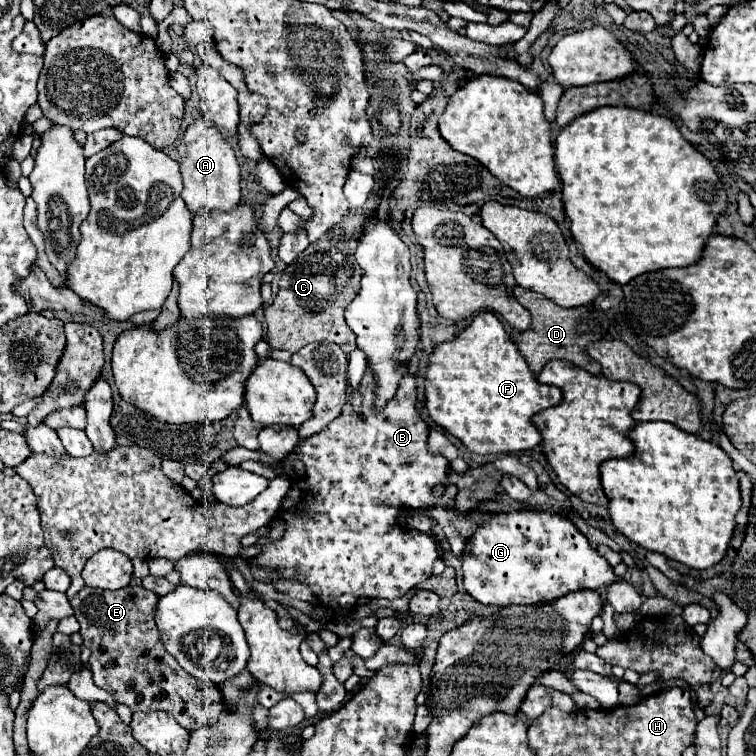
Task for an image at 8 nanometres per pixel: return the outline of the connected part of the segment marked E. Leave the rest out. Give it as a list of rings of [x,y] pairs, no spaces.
[[[85,586],[73,600],[71,606],[75,610],[75,618],[81,624],[79,634],[83,636],[83,644],[91,650],[91,672],[93,680],[99,688],[107,690],[115,702],[127,704],[133,712],[143,712],[143,710],[165,710],[175,716],[175,720],[187,728],[187,730],[197,730],[203,726],[211,726],[219,720],[221,712],[225,710],[225,700],[217,684],[205,682],[201,678],[195,678],[193,674],[185,672],[171,654],[163,650],[163,644],[159,640],[159,632],[155,626],[155,620],[151,618],[151,608],[157,602],[157,594],[151,590],[145,590],[143,586],[125,586],[115,592],[99,590],[99,588],[89,588]]]

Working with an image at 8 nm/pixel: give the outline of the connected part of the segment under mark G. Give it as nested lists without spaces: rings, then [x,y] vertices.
[[[537,508],[485,514],[485,522],[465,542],[461,562],[465,590],[477,602],[491,606],[539,604],[583,588],[607,588],[621,580],[571,520]]]

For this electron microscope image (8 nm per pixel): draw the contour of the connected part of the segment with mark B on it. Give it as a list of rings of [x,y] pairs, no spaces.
[[[365,370],[365,376],[359,384],[359,394],[363,396],[363,412],[357,414],[351,406],[351,400],[343,406],[341,414],[327,424],[319,434],[303,438],[295,450],[293,458],[305,464],[305,474],[299,478],[303,482],[301,498],[305,504],[297,506],[297,512],[279,510],[277,516],[285,524],[285,532],[279,540],[269,542],[271,526],[259,528],[259,556],[253,556],[249,566],[255,570],[273,570],[281,578],[299,580],[309,586],[313,596],[323,608],[333,610],[333,614],[347,616],[351,606],[357,604],[359,598],[401,598],[413,586],[427,580],[431,576],[435,560],[439,560],[439,546],[431,534],[411,530],[401,524],[403,508],[423,508],[427,514],[435,504],[431,496],[431,488],[435,484],[447,484],[449,460],[441,454],[431,454],[427,446],[429,426],[417,414],[417,386],[415,374],[407,372],[397,388],[397,394],[385,404],[385,408],[377,408],[375,402],[375,374],[373,370]]]

